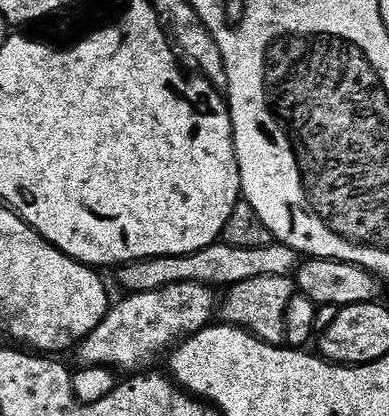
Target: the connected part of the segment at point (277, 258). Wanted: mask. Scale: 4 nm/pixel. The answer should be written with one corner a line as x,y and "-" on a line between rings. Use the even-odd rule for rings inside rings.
218,242
186,256
152,256
146,260
132,260
129,264
120,265
118,272
121,273
118,274
117,280
129,294
159,290
163,286
173,286
179,282
208,284
214,289
221,290
230,284
247,282
247,278
292,277
298,263
299,254
294,248
288,248
286,244
274,242
259,250
239,250
235,246

